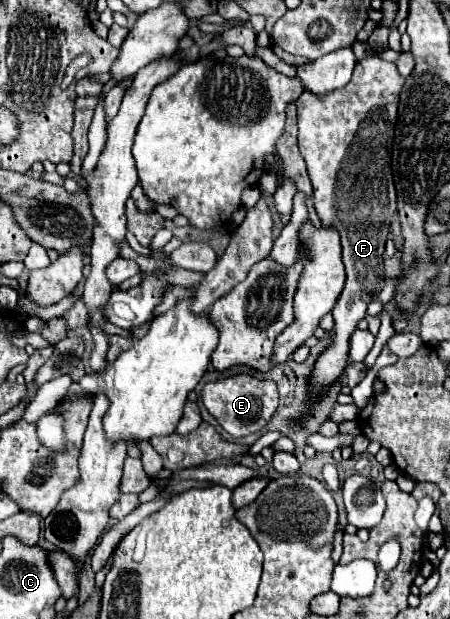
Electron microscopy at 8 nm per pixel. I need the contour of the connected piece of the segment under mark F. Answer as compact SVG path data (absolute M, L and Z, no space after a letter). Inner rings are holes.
M378 55L366 57L356 63L354 75L348 85L330 91L328 95L312 95L312 91L304 91L298 105L298 147L306 161L308 175L314 187L314 207L324 225L334 225L342 237L342 261L346 265L346 285L340 293L332 315L334 315L334 335L332 345L326 347L310 373L310 401L314 403L322 397L330 385L334 385L348 367L348 351L350 337L358 327L358 321L364 319L366 307L370 301L378 297L384 287L384 245L388 239L390 217L396 213L396 191L390 169L390 151L394 139L394 123L398 111L398 95L404 85L404 77L398 73L396 65L380 59Z

